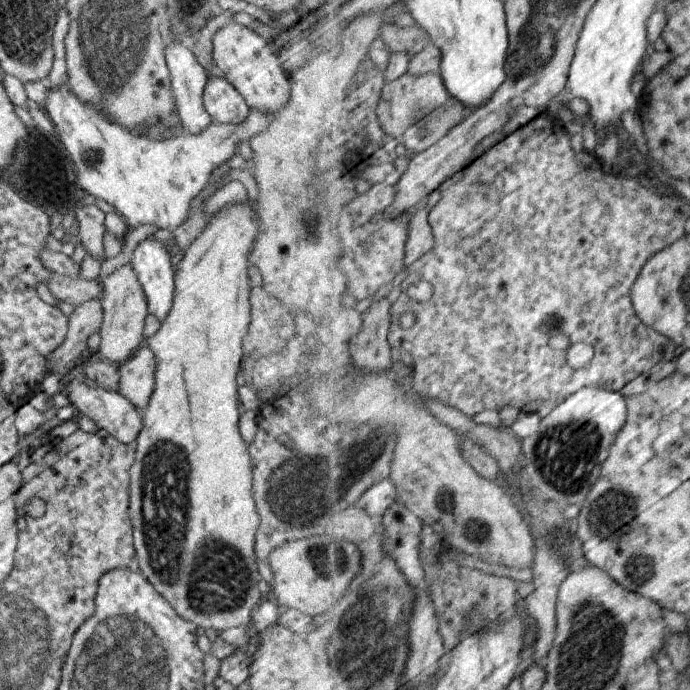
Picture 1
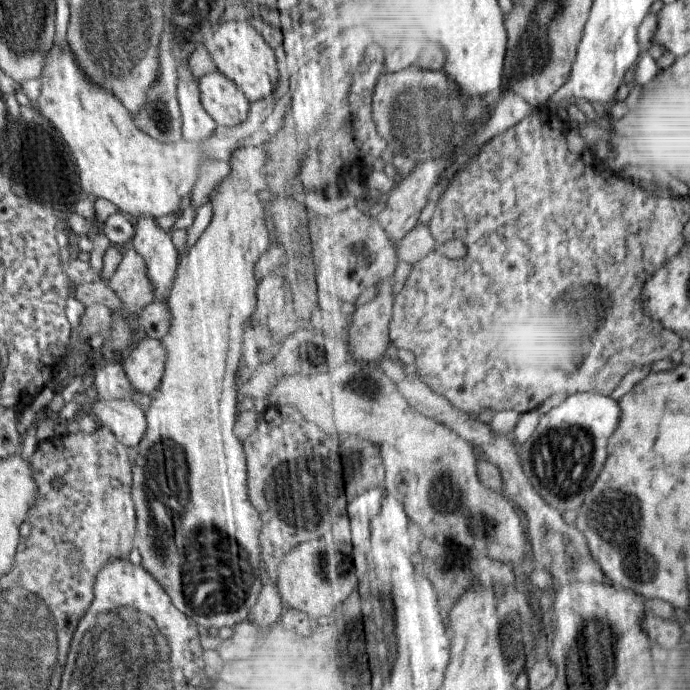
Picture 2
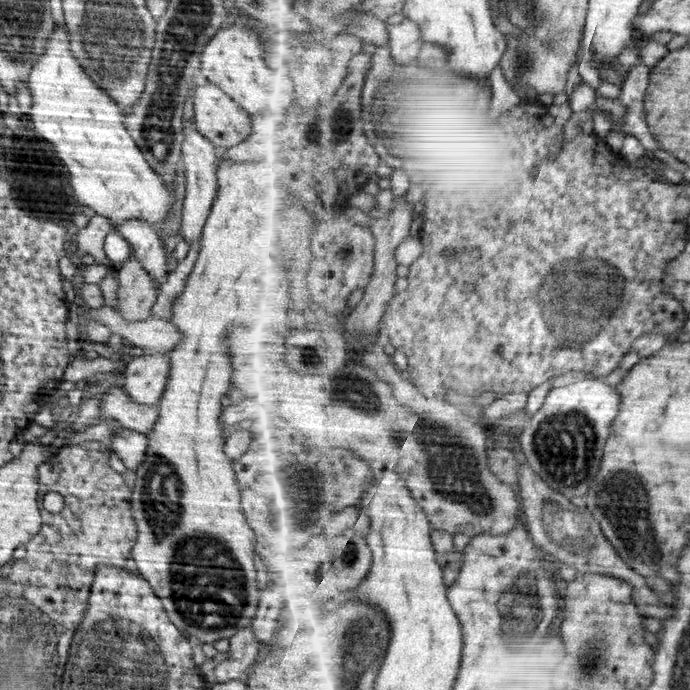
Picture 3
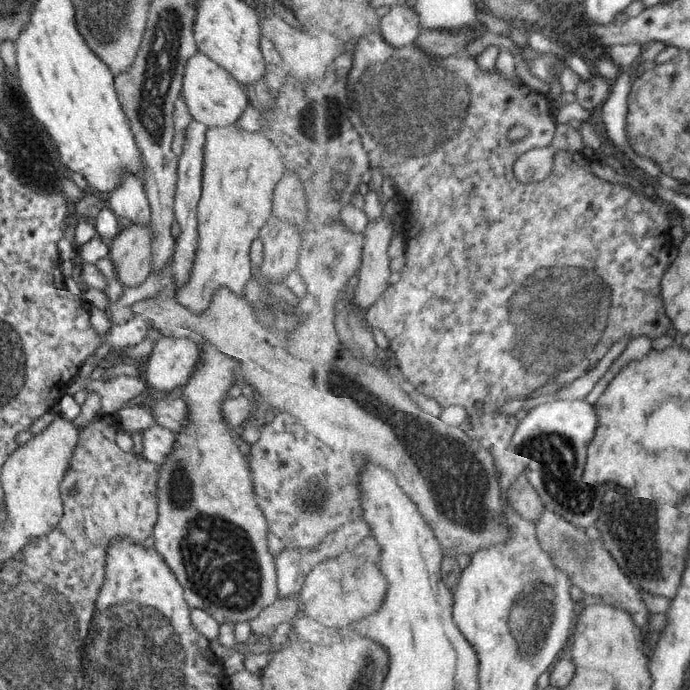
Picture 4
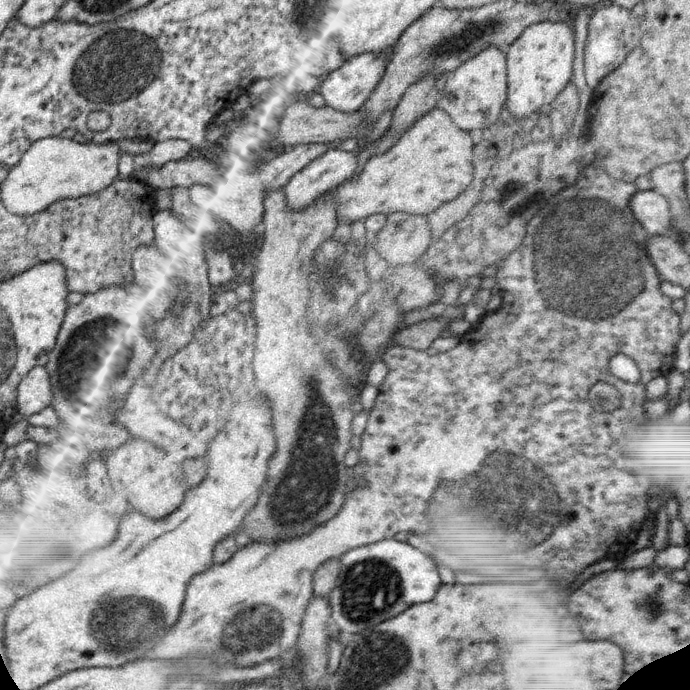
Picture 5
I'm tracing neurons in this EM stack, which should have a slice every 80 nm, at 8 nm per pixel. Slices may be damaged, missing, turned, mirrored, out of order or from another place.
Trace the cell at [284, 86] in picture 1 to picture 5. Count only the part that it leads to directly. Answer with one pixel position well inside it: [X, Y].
[540, 61]

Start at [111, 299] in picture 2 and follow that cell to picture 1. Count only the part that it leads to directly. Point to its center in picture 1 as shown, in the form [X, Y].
[74, 292]

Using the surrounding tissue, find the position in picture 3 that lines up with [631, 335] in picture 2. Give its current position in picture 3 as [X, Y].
[636, 317]

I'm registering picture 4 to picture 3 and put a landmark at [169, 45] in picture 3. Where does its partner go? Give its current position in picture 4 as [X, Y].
[162, 22]

